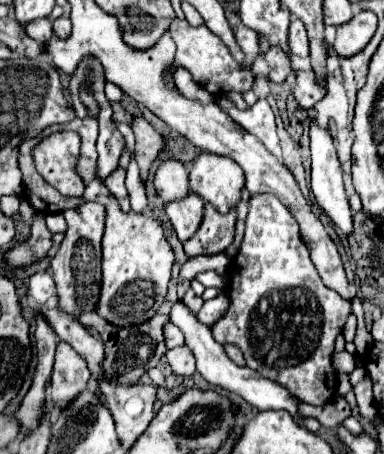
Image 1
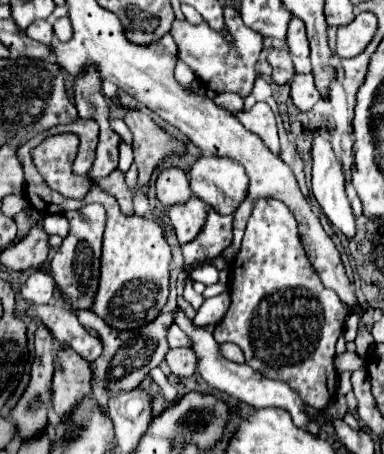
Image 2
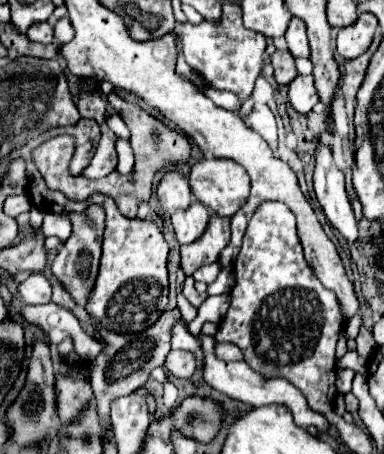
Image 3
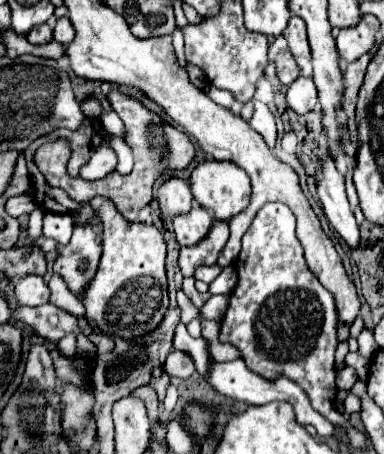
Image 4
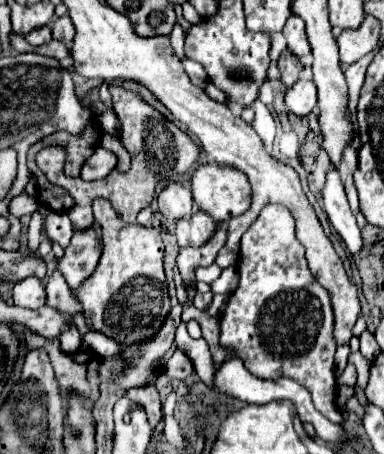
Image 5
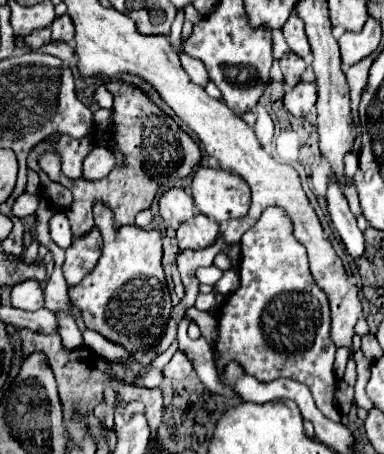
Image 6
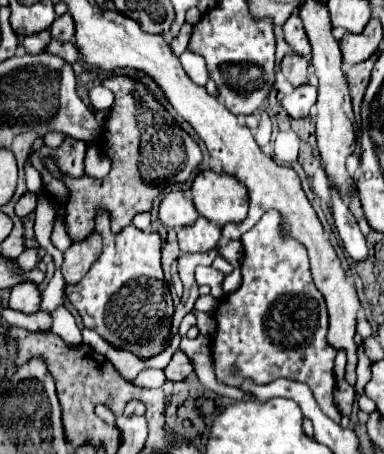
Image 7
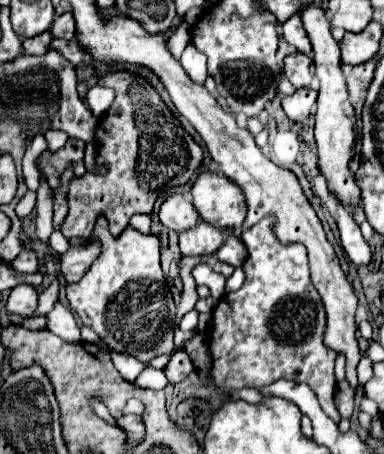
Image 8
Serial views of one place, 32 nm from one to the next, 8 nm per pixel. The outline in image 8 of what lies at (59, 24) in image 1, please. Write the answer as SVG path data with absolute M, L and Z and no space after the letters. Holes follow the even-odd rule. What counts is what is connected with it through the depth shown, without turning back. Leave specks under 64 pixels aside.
M64 12L62 16L58 16L52 24L52 36L54 38L64 38L64 40L72 40L74 38L74 30L76 30L76 24L74 24L74 16L72 12Z

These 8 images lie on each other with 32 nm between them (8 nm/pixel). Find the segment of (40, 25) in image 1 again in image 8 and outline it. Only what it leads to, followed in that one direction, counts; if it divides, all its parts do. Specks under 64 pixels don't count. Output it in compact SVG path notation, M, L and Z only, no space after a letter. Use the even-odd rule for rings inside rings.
M44 32L32 40L24 40L24 54L28 56L44 56L50 50L50 42L52 42L52 34Z

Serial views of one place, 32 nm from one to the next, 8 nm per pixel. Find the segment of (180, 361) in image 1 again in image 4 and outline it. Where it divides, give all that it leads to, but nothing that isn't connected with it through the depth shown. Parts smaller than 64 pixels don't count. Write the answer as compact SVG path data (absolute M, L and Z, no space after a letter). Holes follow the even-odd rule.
M174 350L174 352L168 354L168 358L164 362L164 370L166 370L168 376L188 378L188 376L194 374L194 362L192 362L192 358L186 352Z

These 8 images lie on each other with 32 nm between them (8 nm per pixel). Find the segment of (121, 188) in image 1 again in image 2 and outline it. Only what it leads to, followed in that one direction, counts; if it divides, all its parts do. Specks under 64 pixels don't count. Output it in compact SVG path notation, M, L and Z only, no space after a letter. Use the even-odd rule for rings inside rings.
M114 170L112 174L108 174L106 178L100 178L100 180L94 180L98 188L102 188L104 192L112 194L118 204L120 204L120 210L128 216L134 214L134 202L132 202L132 192L130 188L126 186L126 180L124 180L124 174L120 170Z

